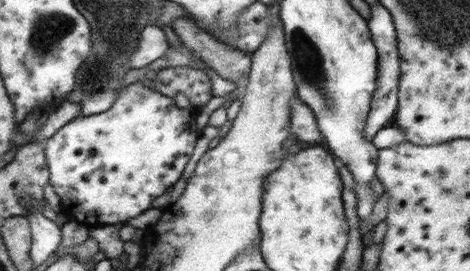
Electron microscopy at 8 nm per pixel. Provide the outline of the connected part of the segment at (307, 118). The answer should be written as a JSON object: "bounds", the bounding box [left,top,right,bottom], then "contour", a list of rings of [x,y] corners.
{"bounds":[291,97,324,145],"contour":[[[299,97],[291,99],[291,132],[297,136],[299,141],[307,142],[309,145],[321,145],[324,138],[320,133],[317,120],[305,103]]]}

